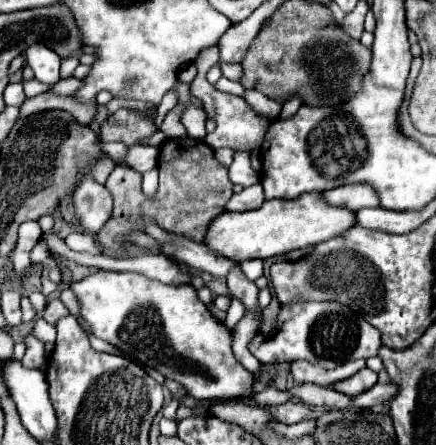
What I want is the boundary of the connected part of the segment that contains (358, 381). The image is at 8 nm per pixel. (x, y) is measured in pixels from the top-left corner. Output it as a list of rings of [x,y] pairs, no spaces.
[[[366,367],[366,369],[362,369],[362,371],[358,371],[354,377],[346,379],[346,381],[342,381],[342,383],[336,383],[334,389],[340,391],[340,393],[346,393],[346,395],[350,395],[350,397],[354,397],[354,395],[370,389],[376,381],[378,381],[378,373],[374,373],[372,369]]]

